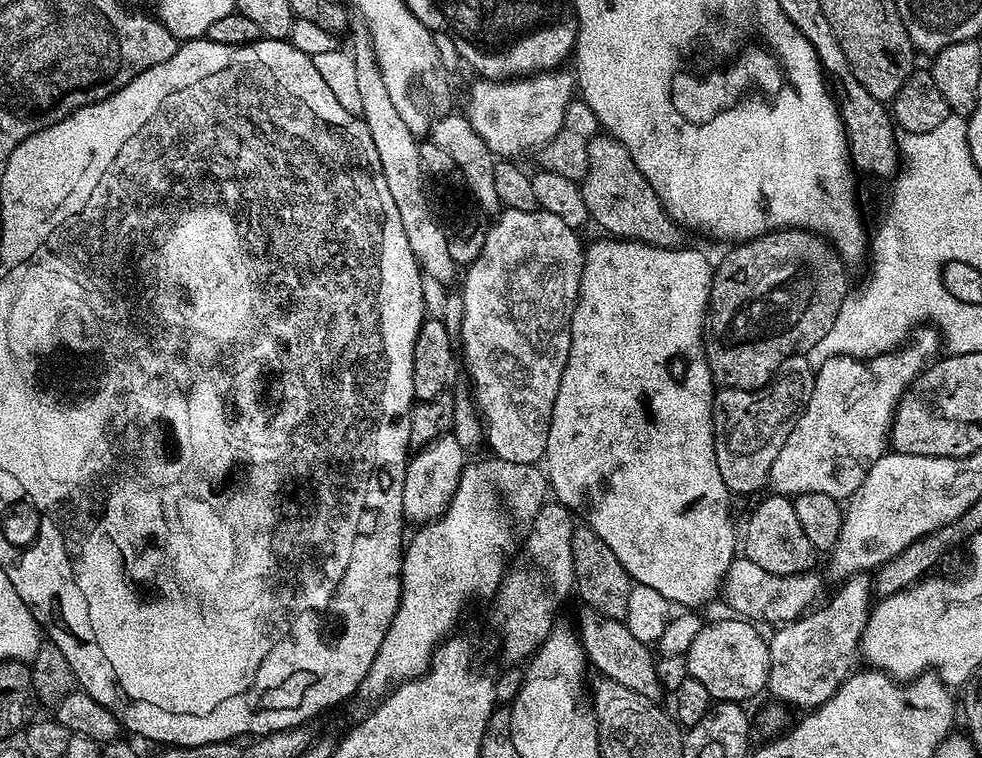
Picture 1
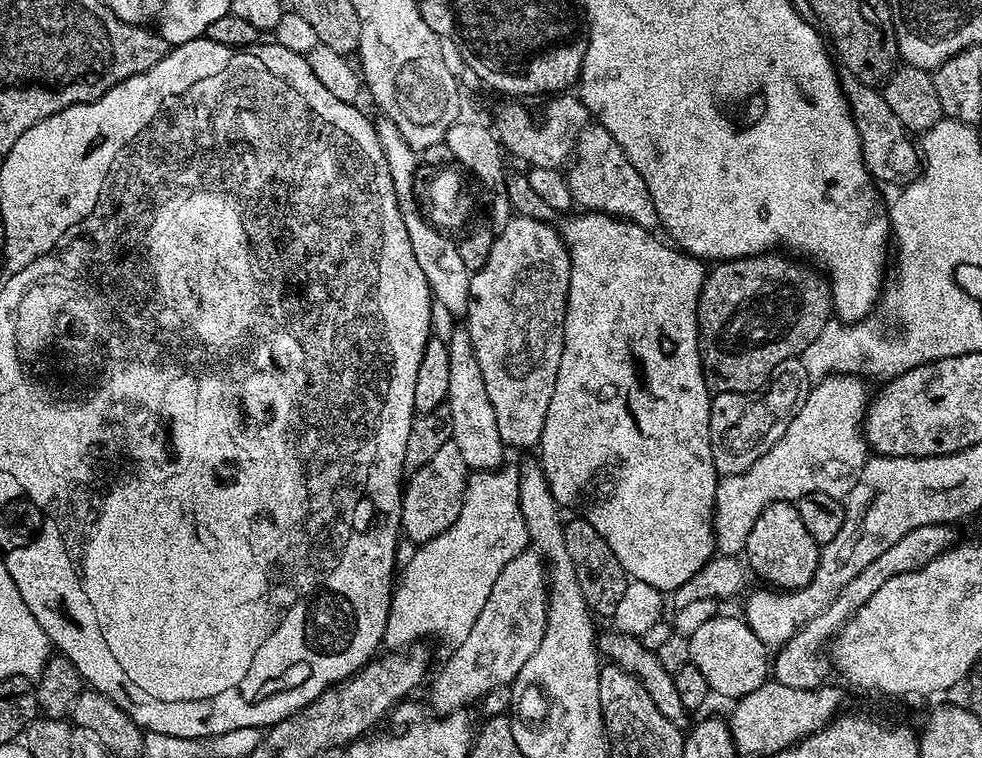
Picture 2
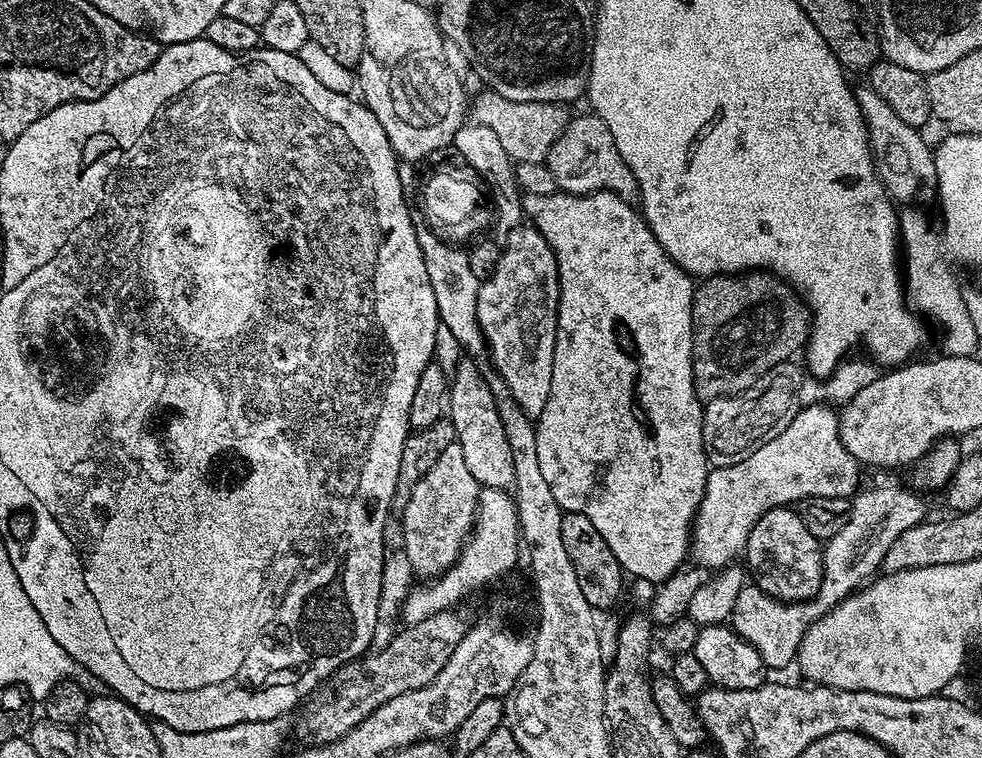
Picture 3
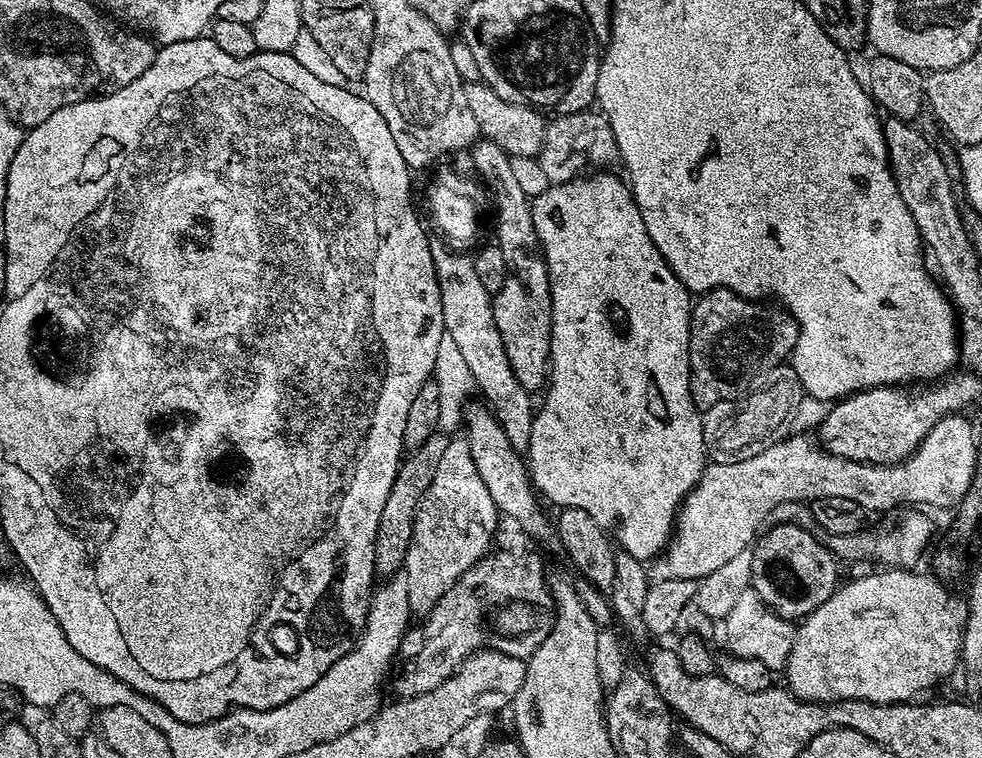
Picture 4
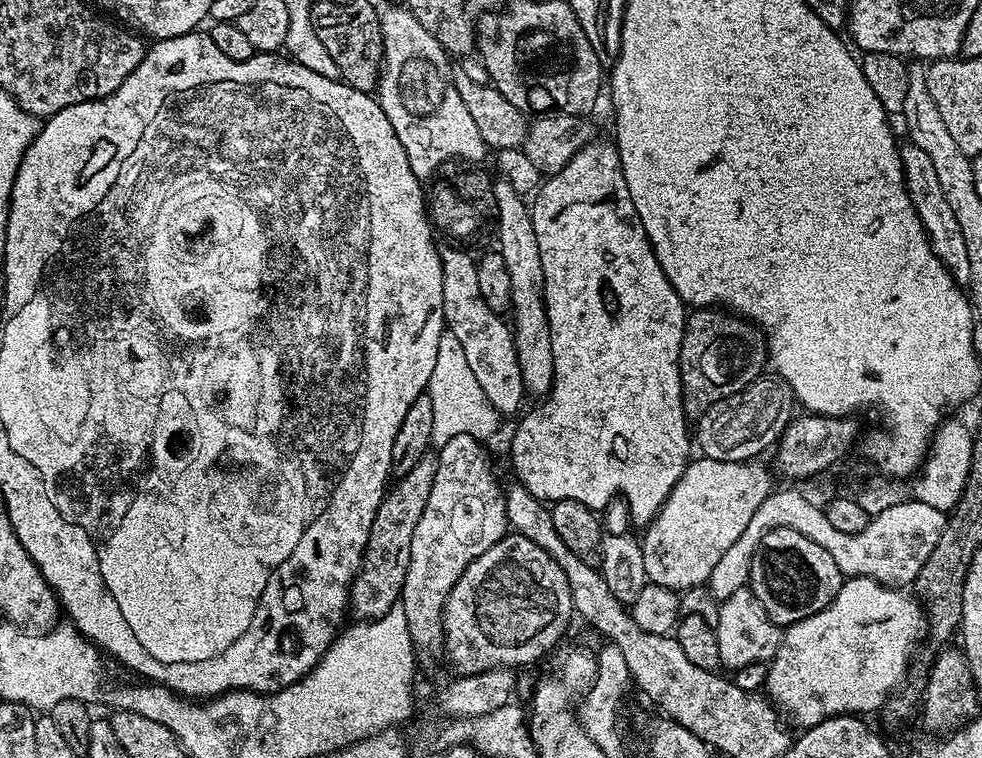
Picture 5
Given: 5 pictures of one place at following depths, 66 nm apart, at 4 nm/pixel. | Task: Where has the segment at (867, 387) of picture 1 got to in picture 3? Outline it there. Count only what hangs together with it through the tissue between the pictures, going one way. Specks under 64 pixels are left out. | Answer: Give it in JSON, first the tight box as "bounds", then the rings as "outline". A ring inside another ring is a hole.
{"bounds":[690,402,862,570],"outline":[[[812,402],[801,407],[800,413],[774,438],[774,442],[766,442],[750,458],[742,458],[734,466],[712,468],[708,474],[708,485],[704,488],[704,497],[700,508],[696,511],[696,519],[692,521],[692,539],[690,541],[690,556],[699,567],[709,570],[719,570],[731,565],[735,556],[743,553],[748,544],[750,530],[766,514],[775,508],[795,505],[797,500],[807,496],[853,497],[861,487],[860,472],[862,465],[853,458],[850,450],[842,446],[840,437],[840,417],[835,407],[824,402]]]}

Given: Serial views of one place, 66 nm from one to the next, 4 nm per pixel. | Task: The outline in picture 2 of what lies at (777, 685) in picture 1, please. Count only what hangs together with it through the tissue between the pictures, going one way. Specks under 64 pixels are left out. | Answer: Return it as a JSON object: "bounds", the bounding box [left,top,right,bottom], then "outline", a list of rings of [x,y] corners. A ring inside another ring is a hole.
{"bounds":[775,524,957,690],"outline":[[[951,524],[918,526],[918,530],[910,530],[910,534],[898,538],[898,542],[894,542],[894,546],[890,546],[890,550],[886,550],[886,554],[874,558],[874,562],[870,562],[870,566],[866,566],[866,570],[862,570],[862,574],[858,574],[842,590],[842,594],[838,594],[838,598],[822,614],[818,614],[818,618],[814,618],[814,622],[808,622],[798,634],[794,634],[794,638],[790,638],[790,642],[786,642],[775,653],[775,683],[782,686],[794,686],[794,690],[825,687],[827,680],[824,679],[828,676],[828,668],[830,672],[830,664],[825,657],[825,661],[820,657],[820,651],[823,648],[825,651],[829,647],[830,641],[848,623],[848,619],[859,608],[866,606],[866,602],[870,602],[870,598],[874,598],[875,592],[887,580],[894,578],[898,574],[906,574],[919,568],[925,568],[931,560],[938,558],[943,552],[947,552],[949,548],[953,547],[957,543],[956,530]]]}

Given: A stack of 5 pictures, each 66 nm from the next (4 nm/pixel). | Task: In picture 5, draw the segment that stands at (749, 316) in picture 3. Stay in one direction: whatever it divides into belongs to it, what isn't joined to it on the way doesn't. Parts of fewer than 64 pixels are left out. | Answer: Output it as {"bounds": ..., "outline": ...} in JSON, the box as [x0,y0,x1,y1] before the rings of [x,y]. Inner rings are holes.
{"bounds":[680,307,769,418],"outline":[[[715,307],[693,311],[685,319],[682,346],[680,347],[680,385],[684,399],[684,412],[689,418],[699,418],[714,406],[735,392],[741,392],[749,384],[761,379],[760,372],[769,363],[766,337],[755,324],[727,311]]]}

